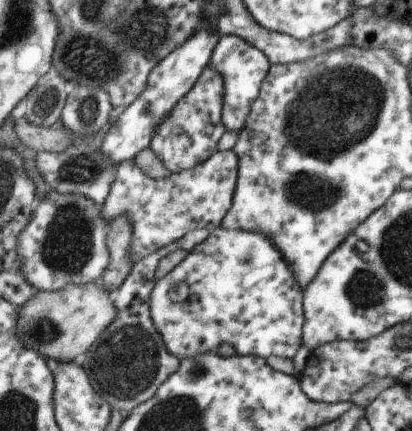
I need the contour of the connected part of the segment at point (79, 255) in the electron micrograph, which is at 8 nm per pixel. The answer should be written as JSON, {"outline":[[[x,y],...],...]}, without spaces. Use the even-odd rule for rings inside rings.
{"outline":[[[50,190],[39,201],[29,226],[18,238],[21,270],[36,291],[62,290],[69,285],[100,280],[112,261],[108,247],[108,222],[101,218],[101,205],[84,196]]]}

